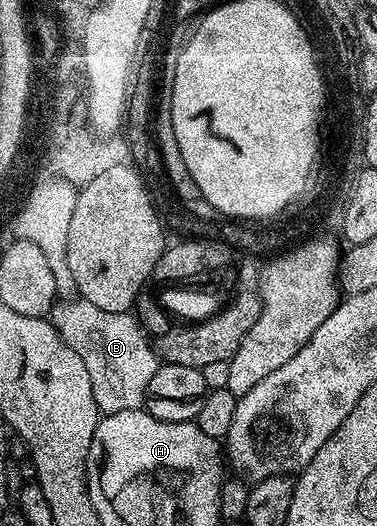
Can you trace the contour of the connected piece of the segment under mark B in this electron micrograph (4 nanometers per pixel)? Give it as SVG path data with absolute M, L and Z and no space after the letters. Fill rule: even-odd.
M81 297L56 301L49 312L50 323L83 360L91 377L97 409L104 415L142 407L151 378L161 362L156 349L145 338L140 321L129 312L100 310Z

